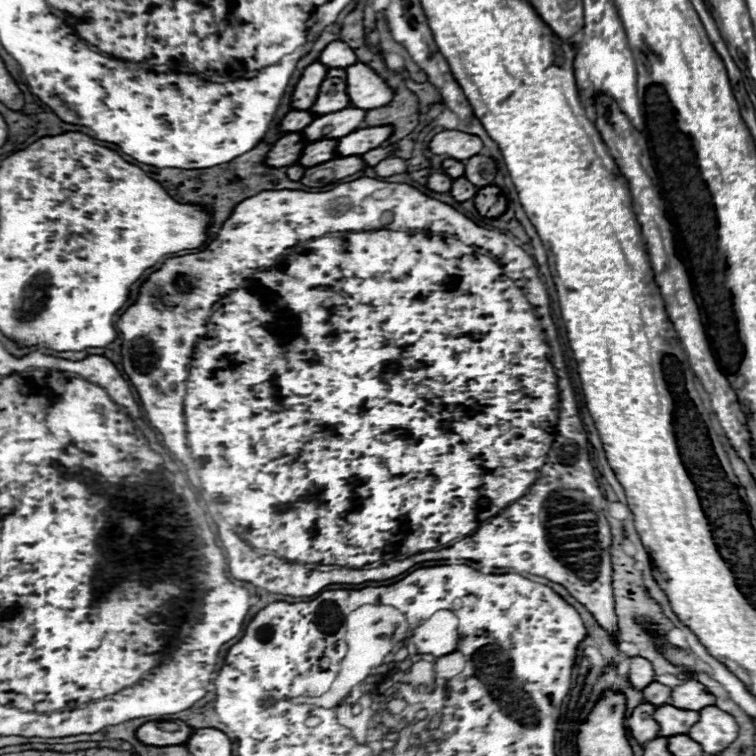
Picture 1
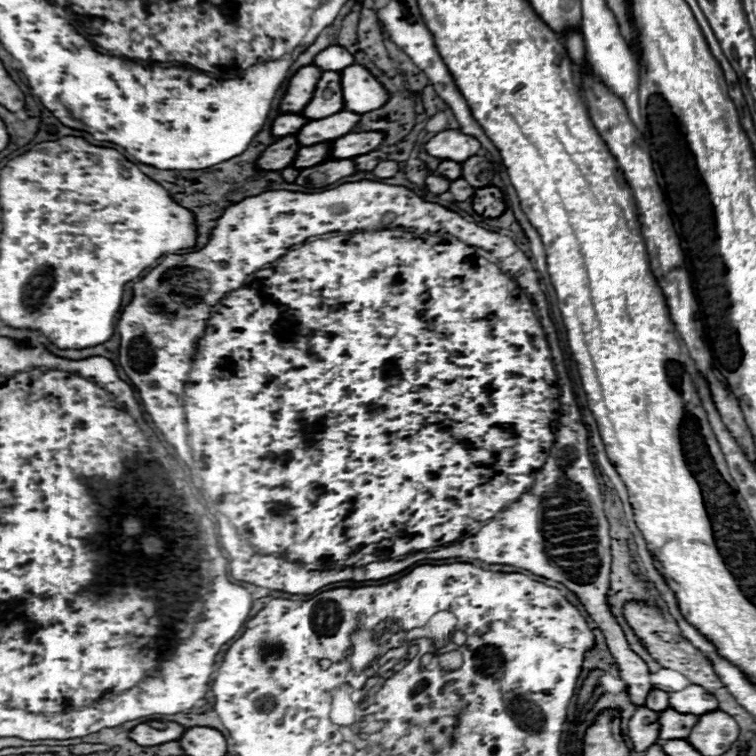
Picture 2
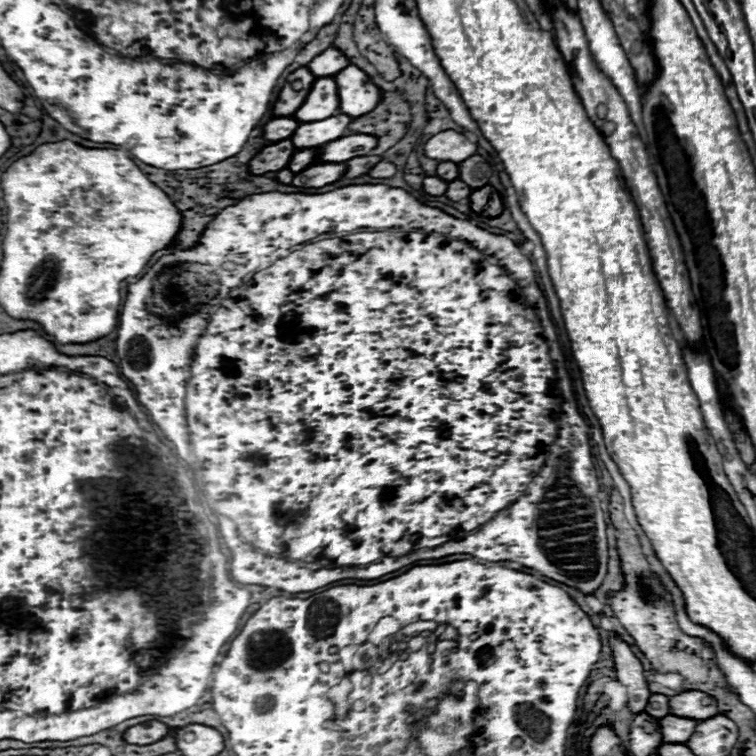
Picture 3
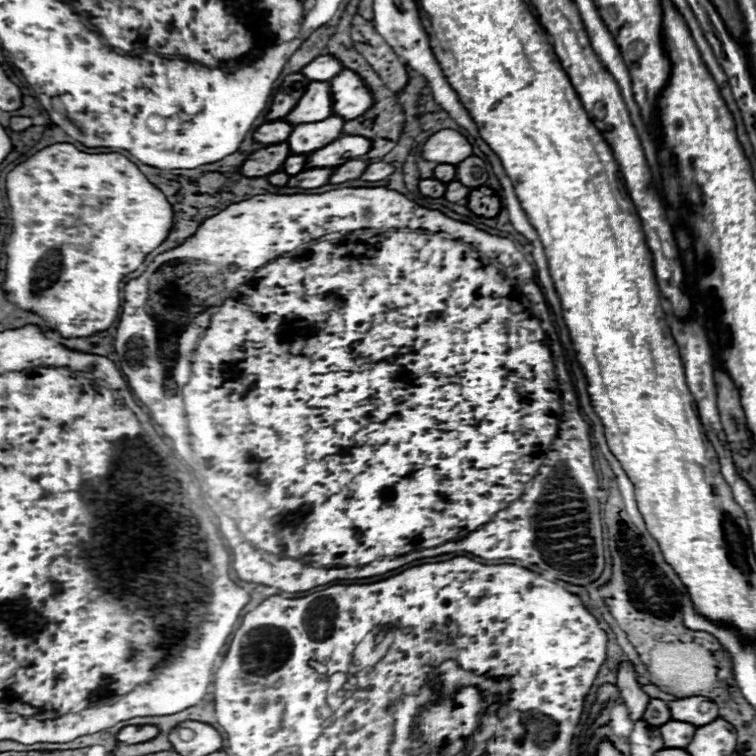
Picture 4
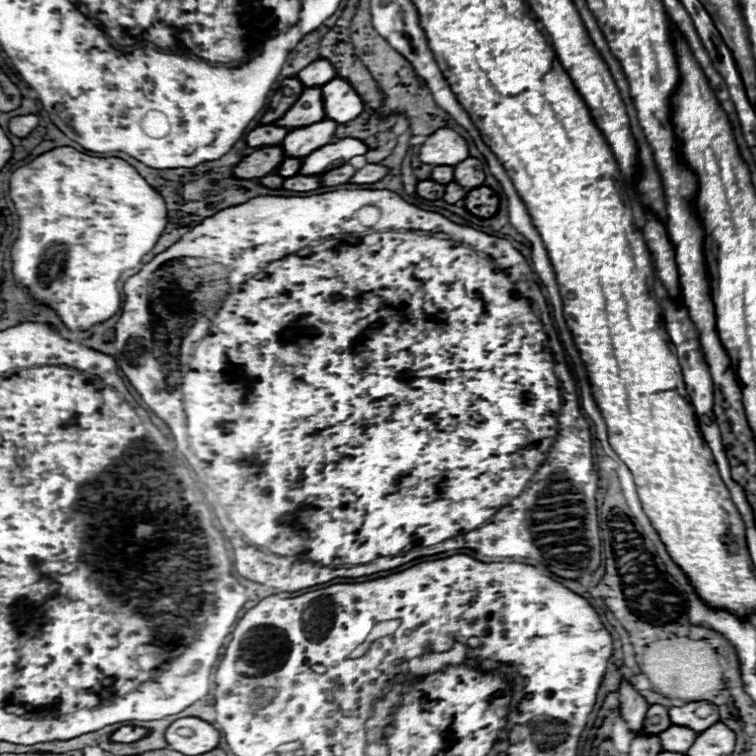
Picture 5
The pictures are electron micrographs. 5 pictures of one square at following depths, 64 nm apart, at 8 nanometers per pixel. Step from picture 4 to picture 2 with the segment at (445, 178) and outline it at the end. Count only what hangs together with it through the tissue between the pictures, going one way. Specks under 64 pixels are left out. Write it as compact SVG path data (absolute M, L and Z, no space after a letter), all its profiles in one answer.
M442 160L436 172L440 176L448 176L448 180L454 180L454 178L460 178L462 176L462 164L460 162L454 162L454 160Z

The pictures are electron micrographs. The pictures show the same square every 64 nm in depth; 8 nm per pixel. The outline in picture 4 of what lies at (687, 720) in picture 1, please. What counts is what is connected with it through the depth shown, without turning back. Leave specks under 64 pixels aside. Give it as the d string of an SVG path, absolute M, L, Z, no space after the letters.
M668 720L666 724L660 726L662 732L662 740L666 744L666 748L686 748L696 732L696 728L692 724L680 722L680 720Z

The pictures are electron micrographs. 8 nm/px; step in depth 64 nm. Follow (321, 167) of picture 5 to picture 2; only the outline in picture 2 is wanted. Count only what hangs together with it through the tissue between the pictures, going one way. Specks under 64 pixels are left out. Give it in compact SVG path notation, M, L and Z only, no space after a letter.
M350 132L350 136L342 136L342 140L334 140L332 156L336 160L356 158L376 150L384 140L384 132Z

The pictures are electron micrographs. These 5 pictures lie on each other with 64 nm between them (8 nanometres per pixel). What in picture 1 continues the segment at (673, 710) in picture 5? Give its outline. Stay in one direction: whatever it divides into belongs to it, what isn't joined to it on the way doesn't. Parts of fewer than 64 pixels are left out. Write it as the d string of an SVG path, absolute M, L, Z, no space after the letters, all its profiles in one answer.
M690 678L688 682L672 688L672 704L682 710L696 710L700 712L706 706L714 706L716 698L706 690L704 684Z

